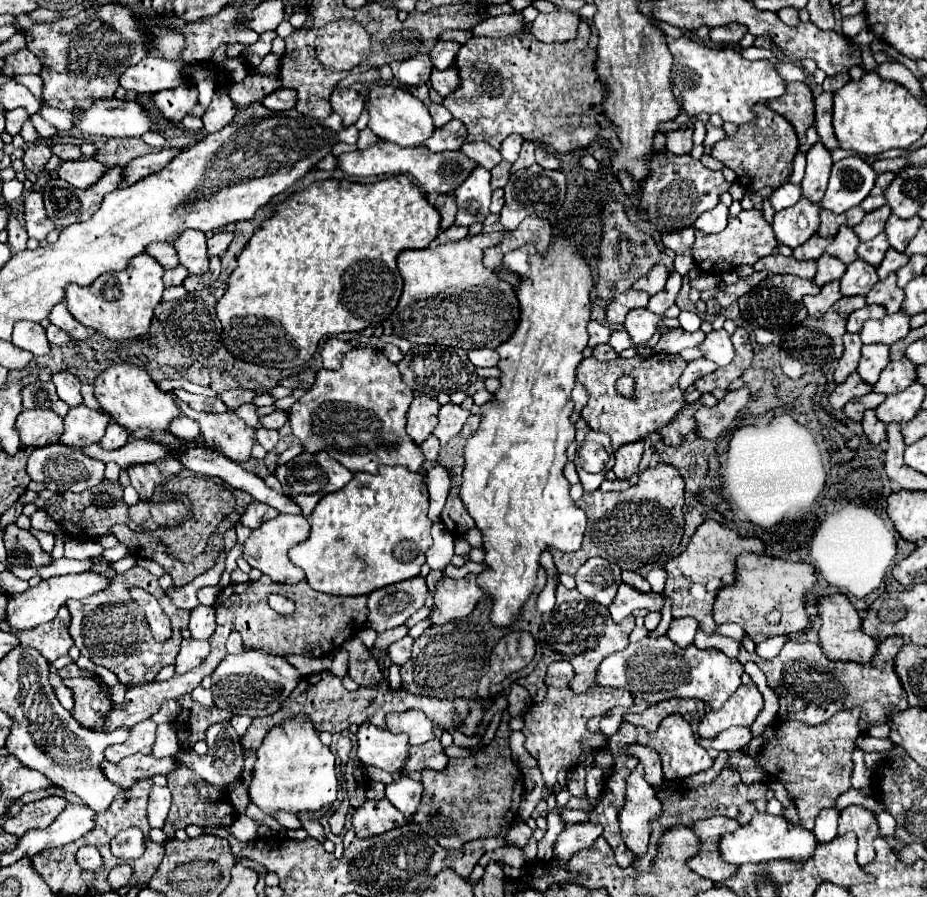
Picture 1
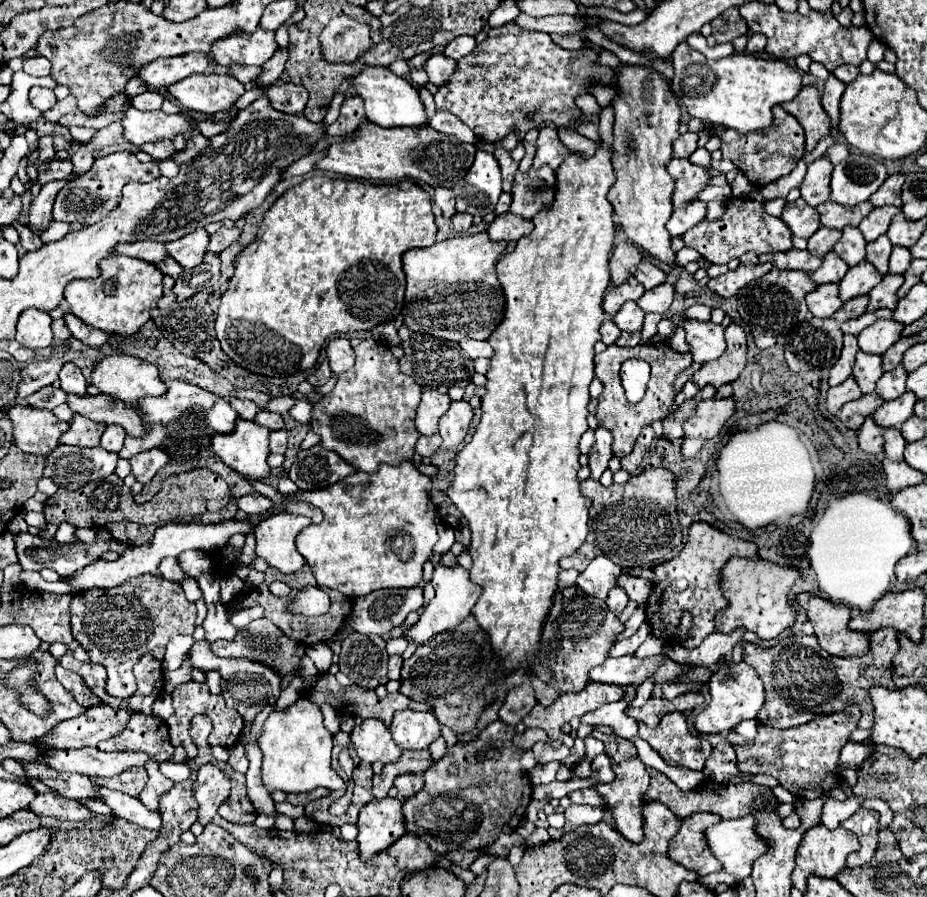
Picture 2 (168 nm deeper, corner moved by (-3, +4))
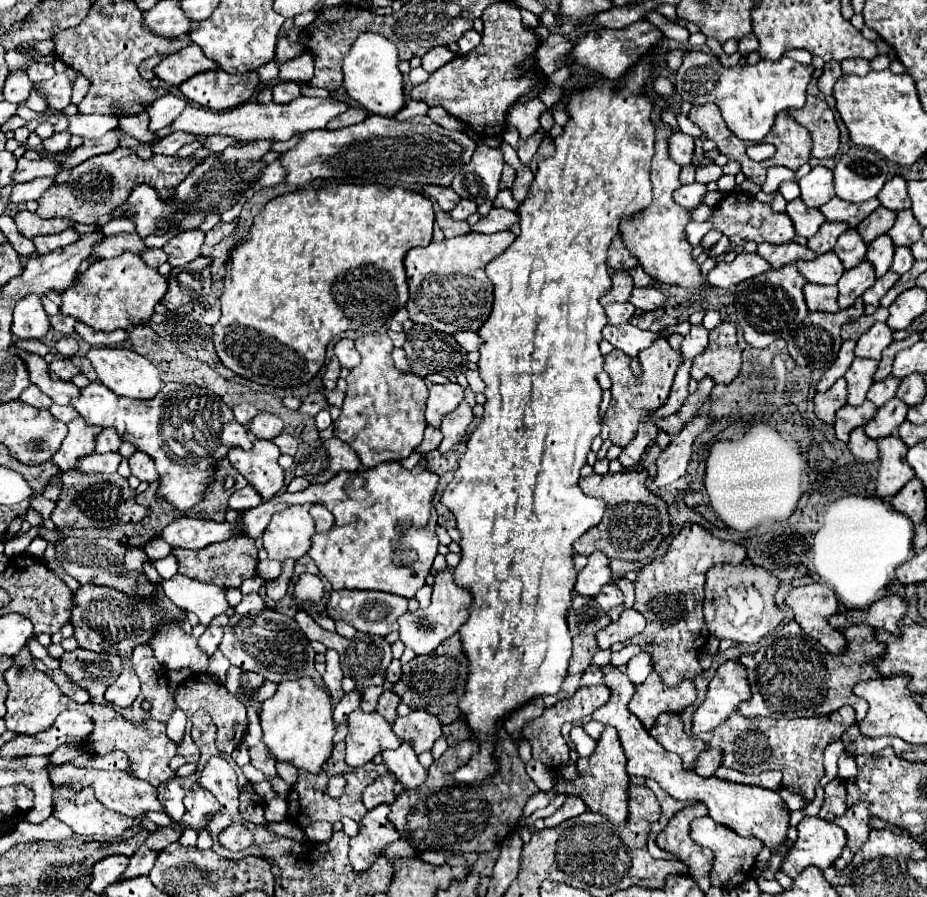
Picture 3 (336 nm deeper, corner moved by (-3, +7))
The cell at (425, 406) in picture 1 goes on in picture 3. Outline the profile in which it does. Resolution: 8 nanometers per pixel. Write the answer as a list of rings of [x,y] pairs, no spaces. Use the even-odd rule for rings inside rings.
[[[445,383],[445,385],[431,385],[429,399],[425,409],[425,419],[431,427],[439,429],[443,415],[453,411],[463,401],[463,389],[459,383]]]

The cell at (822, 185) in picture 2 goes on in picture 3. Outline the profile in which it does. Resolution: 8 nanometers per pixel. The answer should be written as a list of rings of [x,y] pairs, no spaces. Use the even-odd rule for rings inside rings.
[[[813,167],[809,175],[799,179],[801,187],[801,199],[805,201],[807,207],[821,207],[827,203],[835,193],[833,193],[833,171],[827,167]]]

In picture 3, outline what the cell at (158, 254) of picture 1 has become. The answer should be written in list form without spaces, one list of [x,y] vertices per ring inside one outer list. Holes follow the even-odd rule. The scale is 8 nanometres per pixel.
[[[117,233],[117,235],[111,235],[111,237],[103,239],[101,243],[97,243],[93,249],[93,257],[111,259],[125,251],[141,255],[145,249],[147,249],[147,245],[141,241],[141,237],[137,233]]]

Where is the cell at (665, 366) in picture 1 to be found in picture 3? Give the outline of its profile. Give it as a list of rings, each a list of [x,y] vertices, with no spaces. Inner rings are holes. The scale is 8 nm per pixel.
[[[659,337],[649,349],[643,349],[639,353],[639,359],[641,359],[641,367],[643,367],[643,379],[641,383],[637,383],[631,375],[631,369],[629,369],[629,355],[619,351],[619,349],[613,349],[611,353],[605,355],[605,363],[603,363],[603,369],[609,373],[611,377],[611,405],[607,409],[607,413],[603,415],[603,423],[609,427],[609,439],[613,441],[613,445],[619,445],[619,447],[625,447],[629,445],[629,441],[633,441],[635,433],[637,433],[637,425],[641,421],[647,421],[649,415],[659,409],[665,399],[669,397],[669,391],[671,391],[671,385],[673,385],[673,377],[675,377],[675,371],[677,367],[683,363],[683,355],[679,351],[673,351],[671,345],[667,343],[667,339]]]

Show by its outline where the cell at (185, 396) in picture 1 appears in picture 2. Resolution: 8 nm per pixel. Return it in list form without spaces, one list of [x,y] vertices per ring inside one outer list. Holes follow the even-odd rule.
[[[173,380],[167,386],[169,390],[159,398],[141,398],[135,406],[135,412],[145,426],[153,426],[159,422],[167,428],[169,434],[163,442],[163,450],[169,454],[171,460],[197,458],[199,450],[211,448],[211,438],[215,434],[231,434],[235,430],[237,414],[227,400],[181,380]]]

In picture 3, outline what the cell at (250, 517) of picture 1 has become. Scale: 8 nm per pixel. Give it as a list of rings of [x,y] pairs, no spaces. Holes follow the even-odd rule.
[[[251,485],[235,491],[229,497],[229,509],[235,509],[235,511],[247,511],[247,509],[257,507],[261,503],[263,503],[263,499],[259,497],[259,493],[255,493],[255,489],[251,489]]]

